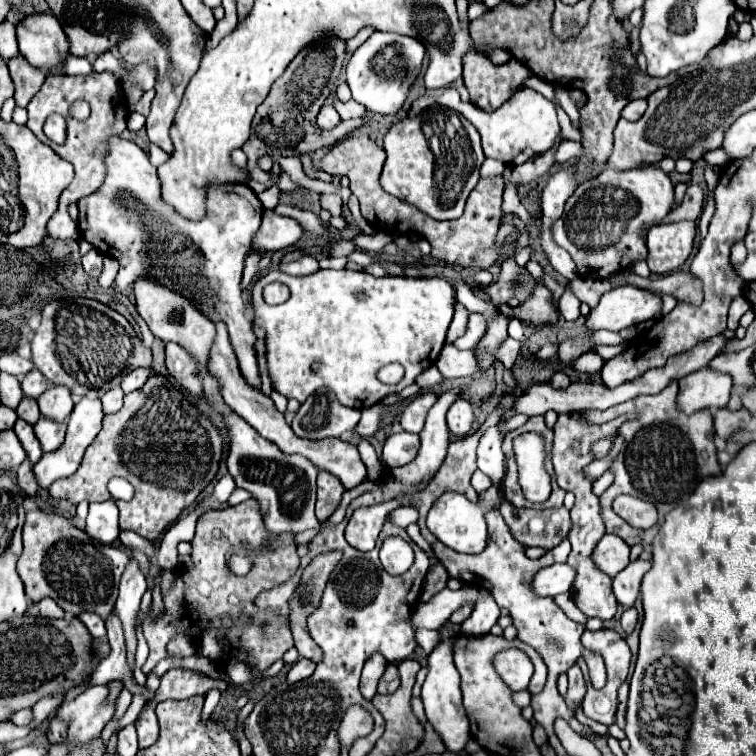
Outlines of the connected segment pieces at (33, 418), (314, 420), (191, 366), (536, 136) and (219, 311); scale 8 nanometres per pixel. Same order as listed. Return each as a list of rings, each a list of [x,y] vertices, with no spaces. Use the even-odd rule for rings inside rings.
[[[23,396],[23,400],[21,400],[19,406],[17,406],[17,414],[19,414],[19,418],[23,418],[25,422],[35,424],[35,422],[39,420],[39,416],[41,416],[39,406],[37,406],[37,400]]]
[[[323,390],[309,396],[297,410],[291,428],[299,438],[339,438],[343,432],[353,430],[361,418],[361,412],[355,408],[343,406],[333,392]]]
[[[175,342],[167,344],[165,366],[167,366],[169,376],[181,388],[185,388],[195,398],[203,398],[203,386],[199,382],[199,362],[195,362],[195,358],[191,358],[187,350],[183,350],[183,346]]]
[[[447,88],[441,96],[427,96],[425,94],[425,96],[417,98],[411,104],[409,116],[417,116],[425,108],[423,106],[425,102],[441,104],[441,106],[447,106],[447,108],[453,108],[453,110],[461,112],[467,120],[473,122],[473,126],[481,134],[485,156],[487,158],[499,158],[499,160],[503,160],[509,166],[523,164],[529,158],[533,158],[533,154],[545,154],[561,138],[557,106],[551,100],[547,100],[545,96],[541,96],[539,92],[531,90],[531,88],[521,88],[519,94],[515,94],[515,98],[507,100],[495,112],[483,112],[477,106],[473,106],[471,102],[469,104],[461,102],[459,92],[455,88]]]
[[[111,136],[105,154],[107,174],[91,196],[79,200],[81,236],[99,248],[101,254],[121,262],[115,284],[131,288],[139,276],[157,278],[175,292],[187,296],[203,314],[217,314],[227,330],[237,354],[243,378],[261,390],[253,324],[245,318],[241,294],[243,260],[251,248],[251,238],[259,230],[263,204],[247,184],[211,186],[207,194],[207,216],[199,222],[185,220],[161,200],[161,184],[149,156],[131,140]],[[147,214],[147,224],[145,224]]]

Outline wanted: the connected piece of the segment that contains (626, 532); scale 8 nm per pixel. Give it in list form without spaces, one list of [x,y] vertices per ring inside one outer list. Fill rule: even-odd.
[[[671,380],[669,386],[661,390],[659,394],[653,394],[653,396],[643,394],[619,406],[613,406],[609,410],[590,409],[585,412],[587,424],[602,424],[627,412],[639,414],[637,420],[625,422],[617,430],[617,434],[623,438],[623,446],[617,458],[611,462],[611,472],[615,474],[615,482],[599,496],[601,516],[607,526],[607,532],[617,534],[629,546],[633,544],[649,546],[657,532],[657,526],[649,530],[639,530],[613,514],[611,502],[615,496],[631,494],[641,500],[651,500],[651,504],[655,504],[655,508],[659,510],[659,516],[663,518],[669,510],[683,504],[703,478],[721,472],[717,464],[715,444],[713,444],[715,434],[713,434],[711,412],[705,408],[705,410],[697,410],[691,416],[687,416],[677,408],[675,402],[677,402],[677,380]]]

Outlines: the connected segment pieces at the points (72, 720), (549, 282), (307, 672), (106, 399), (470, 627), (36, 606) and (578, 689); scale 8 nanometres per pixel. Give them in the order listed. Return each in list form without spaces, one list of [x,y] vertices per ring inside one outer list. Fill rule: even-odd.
[[[89,686],[77,698],[63,702],[55,718],[69,724],[65,738],[69,753],[77,746],[88,745],[93,738],[97,738],[113,714],[115,708],[109,704],[107,686]]]
[[[543,274],[543,278],[541,278],[541,284],[545,284],[549,290],[551,290],[551,294],[553,294],[553,306],[557,306],[557,302],[559,302],[559,298],[563,296],[563,290],[565,290],[565,286],[561,286],[557,280],[553,280],[549,274]]]
[[[301,658],[299,662],[295,662],[295,664],[291,666],[291,670],[289,670],[289,674],[287,674],[287,682],[289,682],[289,684],[295,684],[295,682],[299,682],[299,680],[309,678],[313,672],[315,672],[315,664],[313,664],[311,660]]]
[[[113,388],[113,390],[105,392],[105,396],[101,398],[101,402],[103,402],[103,414],[109,416],[109,414],[119,412],[119,408],[123,406],[123,396],[125,394],[123,394],[121,388]]]
[[[481,595],[471,616],[461,624],[461,634],[467,636],[484,635],[490,632],[500,616],[500,608],[492,595]],[[481,624],[481,626],[477,626]]]
[[[43,598],[39,602],[29,604],[27,614],[31,614],[31,616],[43,616],[43,618],[63,618],[65,616],[65,612],[51,598]]]
[[[579,666],[569,668],[567,676],[569,676],[569,690],[567,690],[567,694],[565,694],[565,702],[567,702],[567,706],[569,706],[571,710],[575,710],[577,704],[579,704],[579,702],[583,700],[583,696],[585,696],[585,682],[583,682],[583,674],[581,674]]]

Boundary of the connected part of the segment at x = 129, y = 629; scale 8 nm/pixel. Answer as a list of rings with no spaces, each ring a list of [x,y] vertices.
[[[131,558],[131,562],[127,564],[123,576],[121,576],[121,584],[119,584],[119,598],[115,602],[115,610],[123,622],[123,632],[125,632],[125,642],[127,642],[127,652],[133,654],[135,646],[137,646],[137,638],[135,638],[135,614],[139,610],[139,602],[141,596],[147,590],[147,582],[145,582],[145,574],[139,568],[139,562],[135,558]]]

